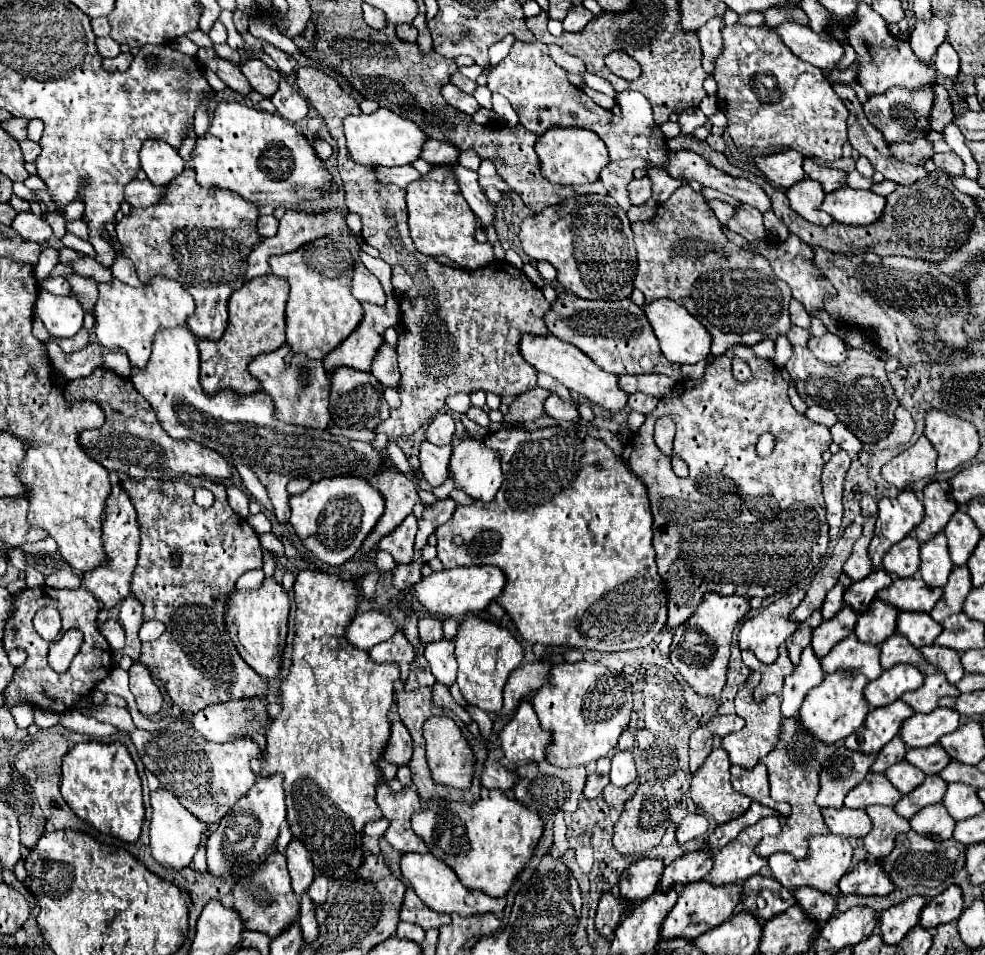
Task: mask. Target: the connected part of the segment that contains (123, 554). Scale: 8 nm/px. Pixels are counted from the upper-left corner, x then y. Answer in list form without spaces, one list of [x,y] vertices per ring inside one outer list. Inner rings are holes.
[[[116,471],[109,472],[112,493],[106,499],[104,505],[104,521],[102,521],[102,547],[106,553],[106,565],[96,567],[92,571],[84,573],[84,587],[104,603],[106,609],[112,609],[130,595],[130,579],[132,571],[136,567],[138,559],[138,547],[140,547],[140,531],[136,529],[136,511],[132,507],[132,501],[128,499],[126,491],[120,487],[120,477]]]

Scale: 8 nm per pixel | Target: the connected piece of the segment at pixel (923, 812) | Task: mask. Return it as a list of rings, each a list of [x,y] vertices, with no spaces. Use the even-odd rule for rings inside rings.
[[[936,803],[936,805],[928,805],[928,807],[920,809],[910,819],[910,825],[920,835],[944,841],[944,839],[952,837],[956,821],[950,817],[950,813],[946,811],[946,807],[942,803]]]

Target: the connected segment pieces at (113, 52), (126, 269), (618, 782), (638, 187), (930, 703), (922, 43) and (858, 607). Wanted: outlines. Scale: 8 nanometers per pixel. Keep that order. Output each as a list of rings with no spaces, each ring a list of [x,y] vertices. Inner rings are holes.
[[[100,37],[96,41],[96,45],[98,45],[98,51],[102,57],[116,57],[120,53],[120,45],[112,37]]]
[[[122,253],[118,255],[118,259],[116,259],[116,263],[114,263],[114,271],[112,271],[112,275],[114,275],[116,279],[120,279],[120,281],[132,285],[132,287],[136,287],[136,285],[138,285],[138,287],[144,285],[144,283],[138,279],[138,275],[136,275],[134,263],[132,263],[128,257],[124,257]]]
[[[616,751],[612,757],[612,767],[610,767],[610,781],[616,787],[624,787],[632,781],[636,781],[636,767],[630,751]]]
[[[650,177],[634,179],[628,187],[630,187],[630,189],[628,189],[628,191],[630,191],[630,199],[632,199],[634,205],[646,203],[646,201],[650,199],[650,195],[652,195],[652,181],[650,181]]]
[[[938,671],[934,675],[928,675],[920,689],[904,693],[902,699],[908,701],[908,705],[914,707],[916,713],[930,713],[938,707],[938,699],[946,695],[954,697],[954,695],[960,695],[960,691],[952,683],[948,683],[946,675]]]
[[[932,13],[930,21],[916,21],[914,29],[910,33],[910,47],[916,51],[918,59],[924,59],[924,63],[932,61],[932,55],[936,53],[936,47],[946,39],[948,25]]]
[[[876,569],[872,571],[872,575],[868,575],[862,581],[852,583],[846,591],[844,591],[844,601],[846,605],[850,605],[856,613],[868,611],[868,603],[872,603],[876,599],[876,593],[884,587],[888,587],[892,583],[890,573],[886,573],[884,569]]]

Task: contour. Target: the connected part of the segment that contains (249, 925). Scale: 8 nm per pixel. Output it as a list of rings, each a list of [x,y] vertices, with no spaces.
[[[272,851],[262,865],[254,867],[252,873],[236,881],[232,895],[234,895],[234,909],[240,911],[244,929],[264,931],[270,937],[276,937],[280,931],[290,927],[292,921],[296,921],[298,909],[300,909],[300,901],[296,893],[290,889],[286,857],[280,851]]]

